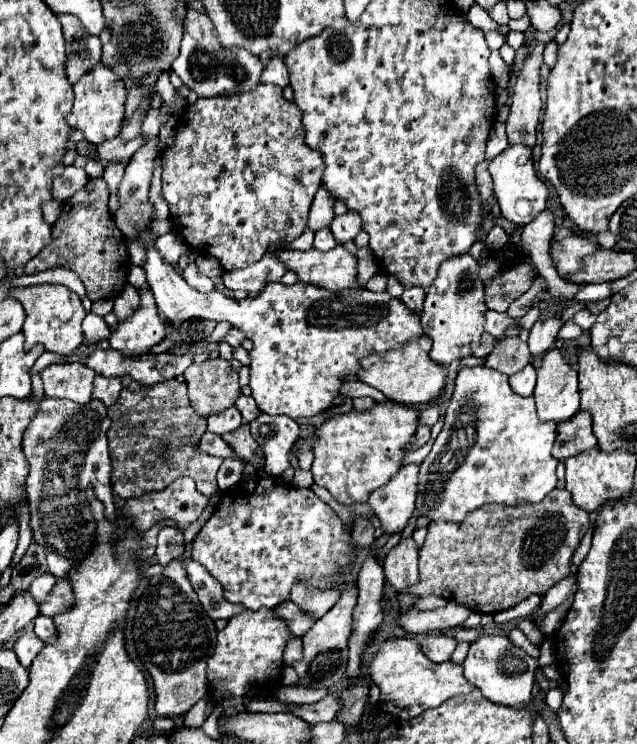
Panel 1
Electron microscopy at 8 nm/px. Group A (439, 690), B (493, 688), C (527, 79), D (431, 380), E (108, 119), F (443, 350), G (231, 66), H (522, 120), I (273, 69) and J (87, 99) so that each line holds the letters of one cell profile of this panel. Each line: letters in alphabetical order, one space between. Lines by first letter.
A
B
C H
D
E J
F
G
I

